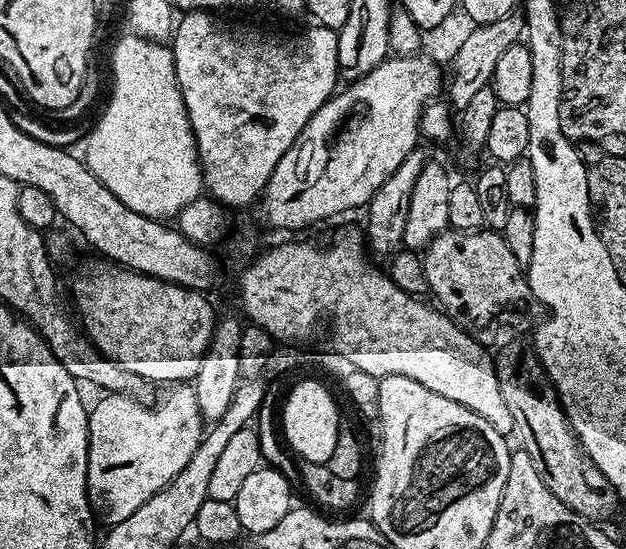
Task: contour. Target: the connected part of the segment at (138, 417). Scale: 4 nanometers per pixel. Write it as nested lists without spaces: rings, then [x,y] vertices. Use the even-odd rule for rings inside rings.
[[[175,384],[159,398],[156,406],[147,406],[146,401],[129,398],[126,394],[104,393],[87,416],[89,428],[89,452],[87,453],[87,499],[91,502],[91,513],[100,523],[113,527],[121,520],[133,516],[145,500],[149,500],[161,488],[165,488],[193,460],[199,443],[203,441],[205,423],[197,408],[195,387],[191,384]]]

